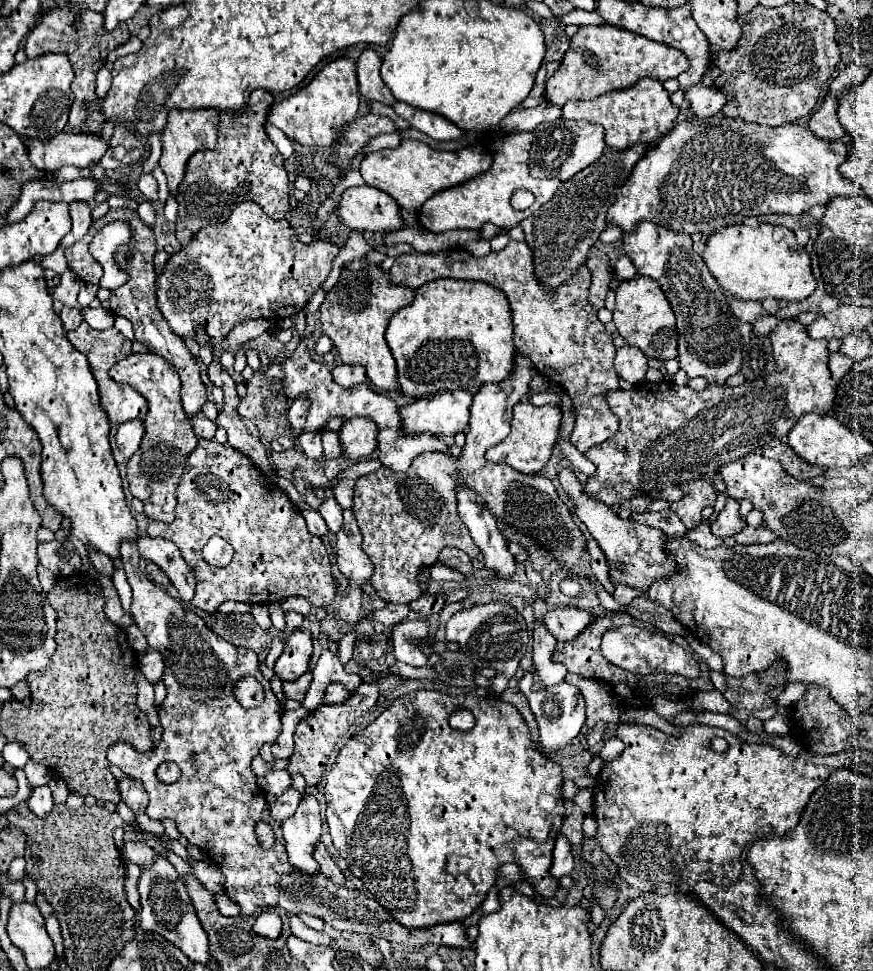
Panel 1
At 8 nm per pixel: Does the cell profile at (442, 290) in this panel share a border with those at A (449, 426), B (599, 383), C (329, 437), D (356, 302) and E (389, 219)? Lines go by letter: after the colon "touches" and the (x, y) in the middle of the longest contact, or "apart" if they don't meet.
A: touches (448, 391)
B: touches (486, 283)
C: apart
D: touches (388, 344)
E: apart

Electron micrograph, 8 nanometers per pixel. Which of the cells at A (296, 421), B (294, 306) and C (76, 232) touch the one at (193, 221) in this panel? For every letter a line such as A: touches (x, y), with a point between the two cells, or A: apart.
A: apart
B: touches (228, 216)
C: apart

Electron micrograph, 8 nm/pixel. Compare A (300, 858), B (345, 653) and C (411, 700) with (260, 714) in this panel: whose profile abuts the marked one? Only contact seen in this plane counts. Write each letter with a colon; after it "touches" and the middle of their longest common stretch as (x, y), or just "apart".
A: touches (289, 861)
B: apart
C: touches (400, 921)

